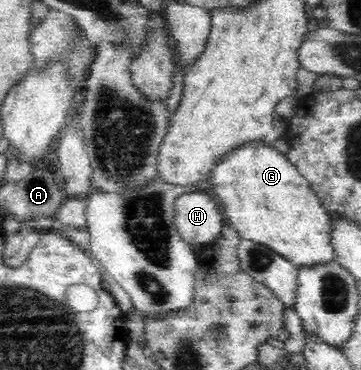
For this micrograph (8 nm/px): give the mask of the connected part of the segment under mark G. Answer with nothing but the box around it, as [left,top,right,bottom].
[208,144,339,269]

